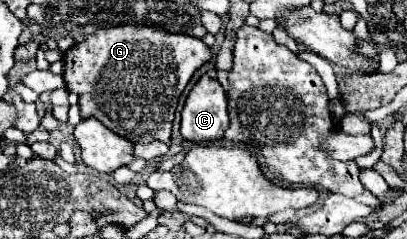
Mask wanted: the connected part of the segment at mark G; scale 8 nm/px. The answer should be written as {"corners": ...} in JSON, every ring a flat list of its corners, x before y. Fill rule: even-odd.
{"corners":[[117,25,109,29,99,29,89,35,87,41,73,45,63,55,65,63,65,83,67,89,79,95,81,117,95,117,113,133,129,139,131,143,151,143,163,141,169,143,173,113,177,109,179,95,189,83,191,75,211,59,209,47,195,37,189,35,173,35,163,29,147,27,147,25]]}

